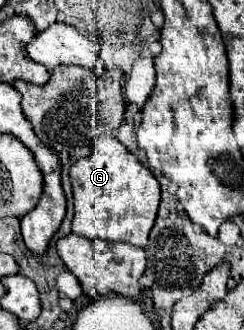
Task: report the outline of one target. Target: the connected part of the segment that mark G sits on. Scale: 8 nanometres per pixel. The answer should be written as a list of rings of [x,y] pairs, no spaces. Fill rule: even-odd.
[[[98,137],[90,155],[70,167],[74,221],[72,233],[88,239],[122,241],[144,247],[160,205],[160,185],[116,137]]]

